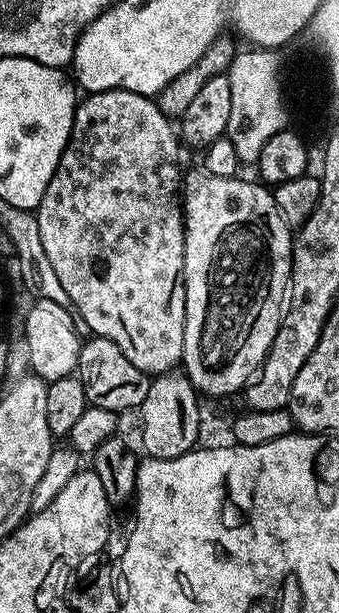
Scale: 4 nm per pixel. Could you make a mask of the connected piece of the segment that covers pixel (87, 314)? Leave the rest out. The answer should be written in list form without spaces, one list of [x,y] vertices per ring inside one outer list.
[[[105,90],[99,94],[87,93],[86,99],[77,103],[74,111],[74,123],[70,133],[70,143],[60,156],[60,164],[48,184],[48,192],[44,192],[44,200],[40,200],[36,217],[39,224],[40,241],[44,246],[49,263],[56,270],[56,279],[66,294],[66,301],[73,313],[80,319],[81,325],[87,326],[91,335],[112,339],[117,348],[124,352],[136,366],[149,376],[171,373],[178,361],[184,358],[184,324],[186,323],[186,289],[184,288],[184,240],[186,224],[183,210],[184,173],[178,163],[178,146],[180,134],[175,123],[158,107],[153,97],[127,90]]]

